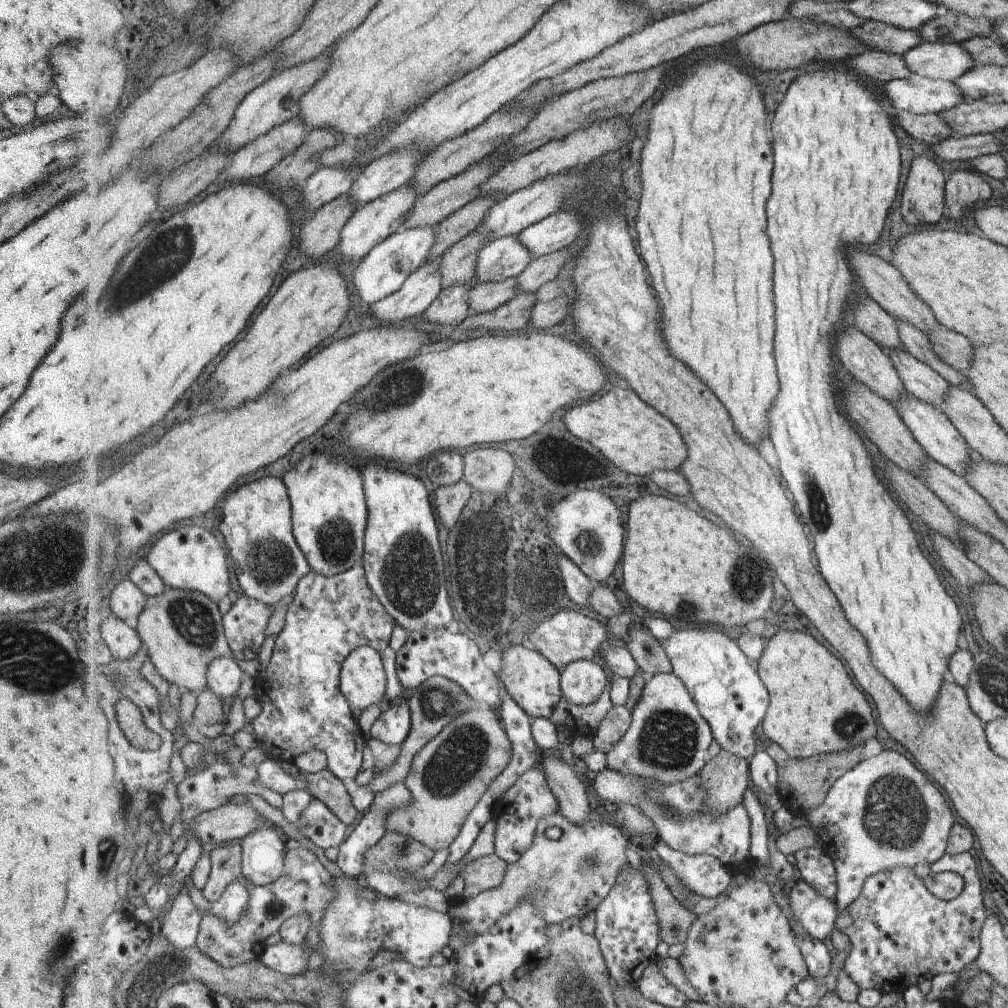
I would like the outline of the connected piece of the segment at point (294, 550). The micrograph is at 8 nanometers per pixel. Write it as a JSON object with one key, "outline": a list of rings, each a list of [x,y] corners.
{"outline":[[[265,476],[245,484],[227,496],[221,514],[225,519],[219,530],[224,535],[243,594],[269,605],[291,599],[312,567],[295,539],[292,503],[285,482]]]}

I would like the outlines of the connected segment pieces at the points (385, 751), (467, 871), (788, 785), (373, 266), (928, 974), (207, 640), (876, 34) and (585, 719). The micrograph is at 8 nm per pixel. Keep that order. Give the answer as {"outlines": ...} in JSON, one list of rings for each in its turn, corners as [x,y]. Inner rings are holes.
{"outlines":[[[[372,737],[366,739],[363,753],[365,756],[364,764],[356,782],[359,783],[359,786],[369,786],[377,774],[393,769],[393,764],[395,764],[401,752],[401,745],[389,746],[389,744],[375,740]]],[[[496,853],[469,862],[460,876],[464,879],[464,899],[475,898],[503,883],[509,864]]],[[[772,743],[765,750],[776,762],[779,776],[780,797],[785,806],[790,806],[795,813],[807,815],[809,810],[819,808],[825,801],[829,790],[855,766],[860,764],[859,752],[865,752],[865,746],[853,746],[845,752],[811,756],[811,758],[792,758],[779,744]]],[[[423,226],[423,228],[404,228],[387,238],[385,242],[381,242],[379,246],[375,246],[375,249],[356,265],[352,273],[355,302],[363,302],[371,308],[387,296],[395,294],[413,272],[424,266],[429,252],[435,246],[435,240],[437,240],[436,226]]],[[[962,852],[943,854],[925,871],[895,868],[879,872],[867,880],[859,902],[851,908],[849,920],[852,918],[855,921],[840,930],[847,936],[852,950],[844,971],[860,991],[905,992],[923,980],[931,981],[937,974],[961,972],[981,953],[979,930],[984,924],[983,898],[975,862]],[[946,871],[959,874],[964,883],[961,893],[947,901],[933,896],[924,882],[927,873]]],[[[168,588],[161,596],[149,597],[145,610],[139,616],[137,632],[159,674],[167,678],[167,682],[178,686],[181,692],[197,694],[204,690],[208,687],[207,672],[211,662],[223,656],[232,657],[230,640],[227,639],[224,628],[224,616],[221,615],[218,604],[199,592]]],[[[867,21],[865,26],[851,29],[851,34],[865,42],[870,49],[905,55],[923,43],[918,29],[903,29],[883,22]]],[[[612,678],[599,700],[588,706],[573,705],[563,696],[562,702],[559,702],[559,705],[555,708],[555,713],[551,714],[551,722],[555,726],[565,724],[574,737],[581,734],[587,736],[587,738],[593,738],[607,714],[614,708],[611,698],[611,683],[613,681]]]]}

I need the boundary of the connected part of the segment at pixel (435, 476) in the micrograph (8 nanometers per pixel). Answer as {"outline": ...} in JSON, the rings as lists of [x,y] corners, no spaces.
{"outline":[[[439,452],[429,460],[429,476],[435,484],[455,486],[464,479],[466,463],[459,452]]]}

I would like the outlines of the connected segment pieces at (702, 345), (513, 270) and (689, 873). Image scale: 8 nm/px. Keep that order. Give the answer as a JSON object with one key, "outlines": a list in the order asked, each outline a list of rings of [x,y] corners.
{"outlines":[[[[721,59],[704,61],[689,78],[683,80],[679,88],[673,88],[665,94],[665,100],[654,104],[649,112],[649,133],[645,146],[642,148],[640,163],[641,199],[639,211],[636,215],[636,231],[641,244],[641,254],[647,262],[651,276],[655,278],[655,290],[663,304],[663,330],[671,352],[687,362],[705,384],[715,390],[715,394],[723,406],[727,408],[731,418],[734,419],[735,430],[741,438],[758,450],[758,444],[763,435],[771,438],[771,418],[767,416],[773,400],[777,401],[779,386],[778,367],[775,362],[775,300],[773,300],[773,252],[771,252],[771,238],[767,234],[767,202],[773,193],[771,188],[771,174],[773,174],[773,144],[767,136],[767,108],[761,96],[763,86],[759,86],[754,78],[744,69],[741,72],[731,62]]],[[[517,235],[497,239],[479,252],[476,278],[483,283],[505,282],[519,277],[534,260]]],[[[664,841],[656,843],[655,848],[679,876],[683,886],[695,895],[718,898],[732,884],[732,869],[709,854],[683,854],[670,848]]]]}

